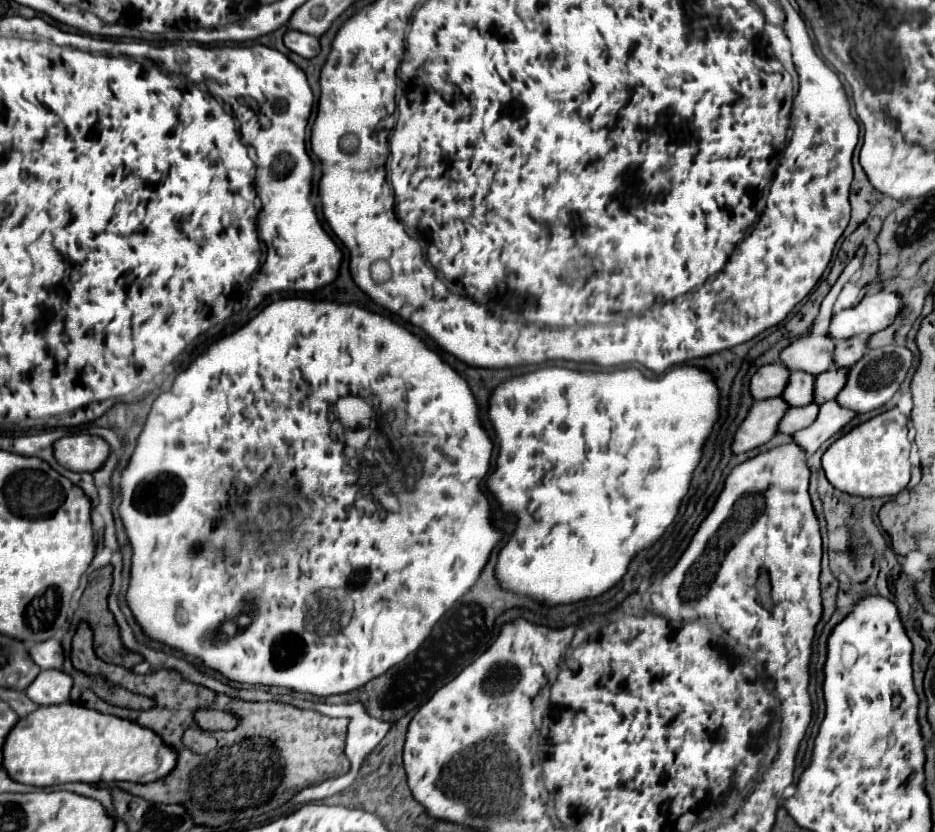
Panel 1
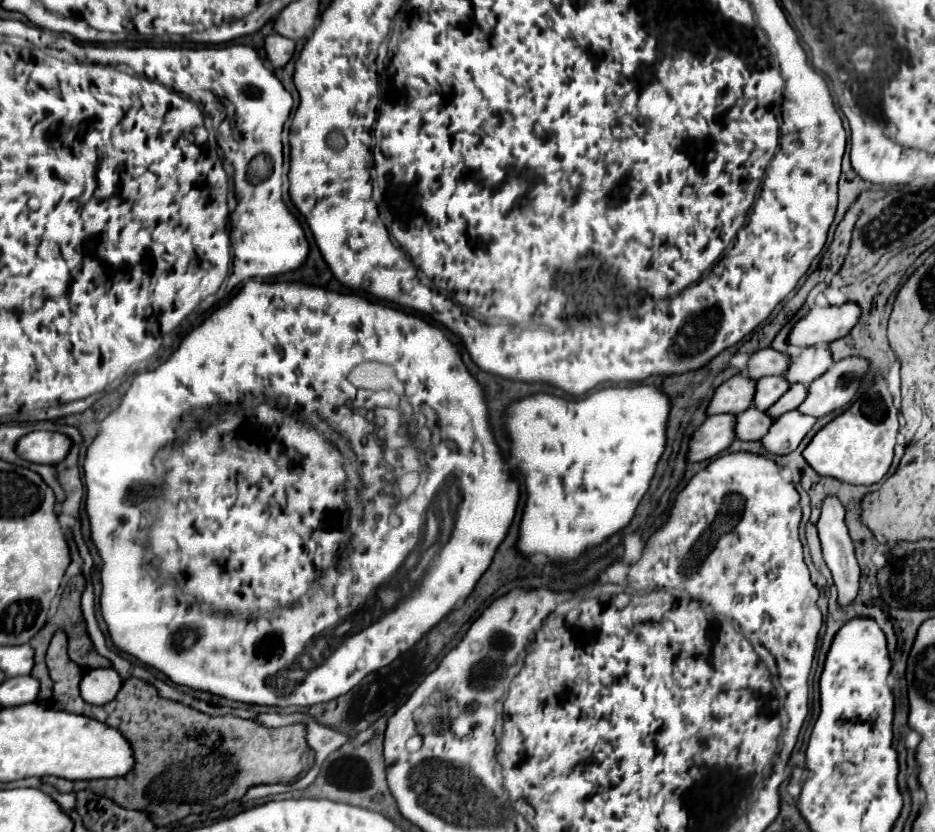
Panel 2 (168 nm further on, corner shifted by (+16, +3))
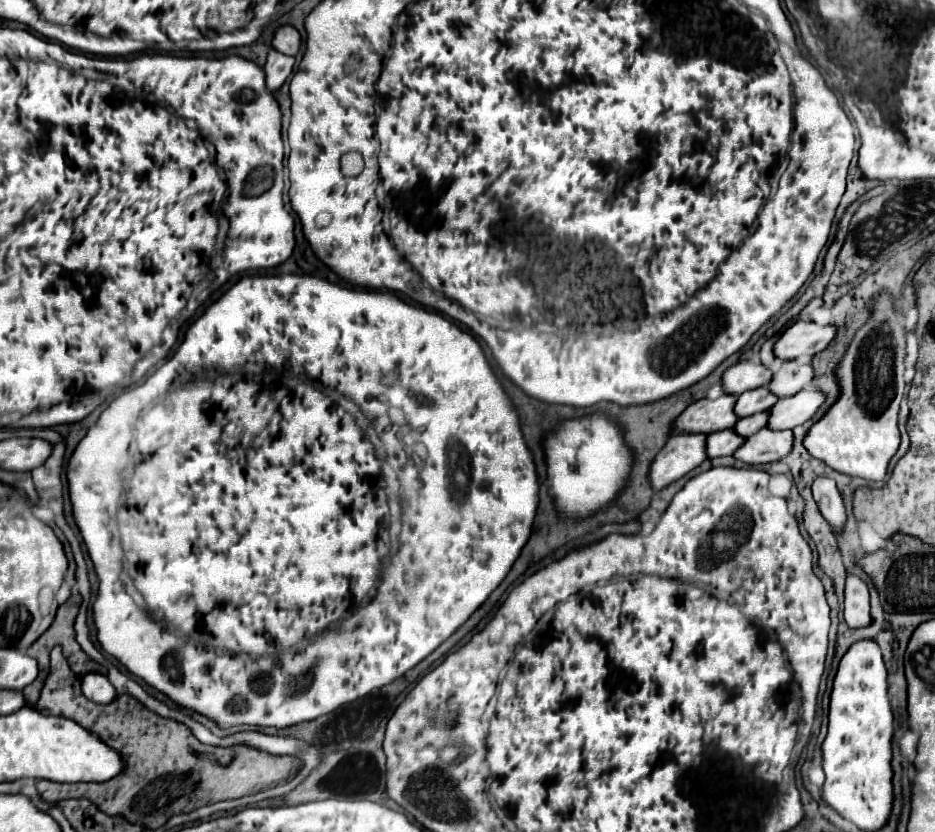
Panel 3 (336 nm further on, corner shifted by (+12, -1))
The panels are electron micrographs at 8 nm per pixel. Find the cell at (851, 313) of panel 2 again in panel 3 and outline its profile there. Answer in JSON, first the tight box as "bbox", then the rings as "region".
{"bbox":[774,321,832,359],"region":[[[796,321],[792,327],[788,327],[782,337],[774,345],[774,355],[778,359],[798,359],[798,357],[812,357],[832,341],[832,329],[830,325],[822,327],[812,321]]]}

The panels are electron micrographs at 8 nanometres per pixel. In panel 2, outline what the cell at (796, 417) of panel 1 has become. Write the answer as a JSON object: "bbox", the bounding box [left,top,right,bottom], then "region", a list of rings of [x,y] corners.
{"bbox":[736,407,774,441],"region":[[[750,407],[736,419],[736,437],[742,441],[758,441],[768,433],[772,423],[774,419],[768,413]]]}

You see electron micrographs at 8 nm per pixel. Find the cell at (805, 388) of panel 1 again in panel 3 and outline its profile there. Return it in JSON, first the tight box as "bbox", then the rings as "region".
{"bbox":[734,387,778,417],"region":[[[758,387],[758,389],[742,393],[736,399],[734,413],[736,413],[736,417],[750,417],[754,413],[770,409],[776,401],[778,401],[778,397],[772,395],[772,393],[768,393],[768,387]]]}

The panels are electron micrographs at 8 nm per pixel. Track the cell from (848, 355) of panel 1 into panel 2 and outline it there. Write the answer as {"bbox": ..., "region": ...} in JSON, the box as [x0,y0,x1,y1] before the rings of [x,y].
{"bbox":[788,345,834,383],"region":[[[814,345],[806,347],[798,357],[794,357],[792,365],[788,367],[788,381],[790,383],[812,383],[820,373],[824,373],[834,363],[828,345]]]}

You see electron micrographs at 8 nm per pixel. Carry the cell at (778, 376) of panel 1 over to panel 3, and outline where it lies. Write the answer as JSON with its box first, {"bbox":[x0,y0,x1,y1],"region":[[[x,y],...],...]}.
{"bbox":[672,395,736,433],"region":[[[722,395],[718,399],[700,399],[690,403],[674,421],[672,433],[716,433],[730,429],[736,421],[732,413],[734,405],[732,395]]]}

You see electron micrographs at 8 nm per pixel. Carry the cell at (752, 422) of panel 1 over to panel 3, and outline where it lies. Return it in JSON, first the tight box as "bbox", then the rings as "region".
{"bbox":[648,435,706,491],"region":[[[672,435],[664,449],[654,457],[648,471],[648,481],[652,491],[660,491],[668,487],[670,483],[678,481],[692,469],[696,469],[702,461],[706,461],[704,455],[704,441],[706,435]]]}

